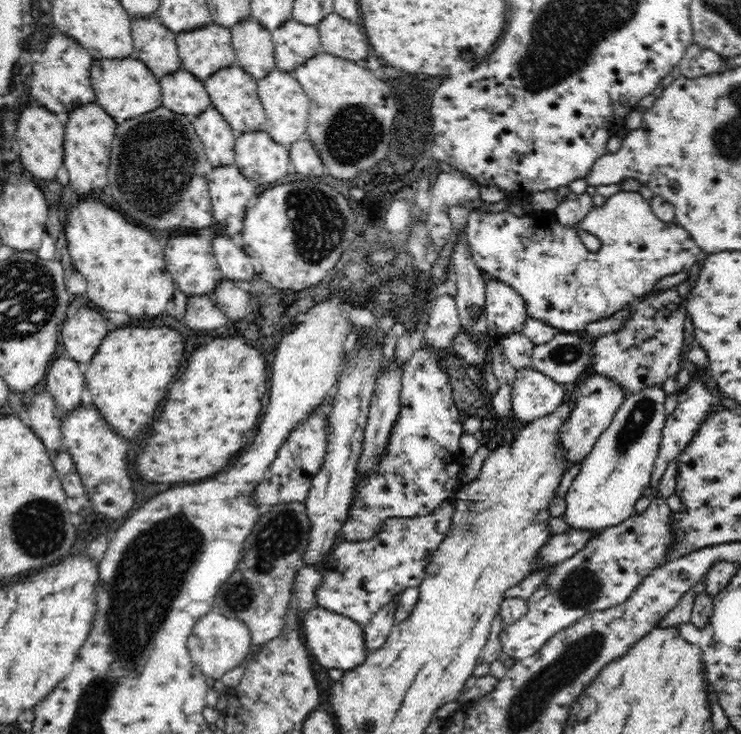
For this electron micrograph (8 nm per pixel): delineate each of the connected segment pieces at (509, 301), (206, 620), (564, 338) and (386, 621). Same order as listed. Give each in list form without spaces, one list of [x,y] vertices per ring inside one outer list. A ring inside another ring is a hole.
[[[488,279],[485,298],[488,329],[503,337],[522,331],[527,314],[526,303],[510,286]]]
[[[214,609],[202,616],[196,622],[195,628],[192,628],[187,642],[187,652],[190,653],[194,665],[200,668],[205,676],[211,676],[217,680],[221,679],[222,675],[229,670],[243,666],[246,663],[252,644],[248,625],[236,617],[228,617]]]
[[[558,332],[548,342],[537,344],[533,348],[531,367],[544,373],[557,383],[570,385],[590,369],[593,362],[593,345],[585,334]]]
[[[395,599],[388,602],[386,606],[382,606],[372,616],[372,619],[366,625],[363,625],[364,643],[366,644],[367,653],[372,653],[382,648],[388,634],[394,628],[394,601]]]

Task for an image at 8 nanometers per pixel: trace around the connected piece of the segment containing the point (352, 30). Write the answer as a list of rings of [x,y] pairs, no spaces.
[[[332,11],[317,24],[321,50],[360,63],[368,56],[370,44],[360,26]]]

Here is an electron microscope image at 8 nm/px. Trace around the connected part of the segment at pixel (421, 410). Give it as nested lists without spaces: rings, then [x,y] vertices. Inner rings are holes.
[[[450,293],[440,294],[434,300],[432,312],[422,334],[421,347],[418,347],[405,362],[402,374],[400,412],[395,426],[388,435],[384,452],[377,458],[377,463],[361,476],[355,486],[351,508],[340,529],[341,538],[348,542],[372,540],[388,520],[412,520],[420,516],[436,514],[444,504],[451,504],[455,494],[462,488],[462,472],[465,456],[459,445],[463,424],[458,407],[454,404],[453,394],[449,387],[448,376],[437,364],[439,350],[453,352],[452,339],[460,330],[461,322],[457,311],[455,296]]]

